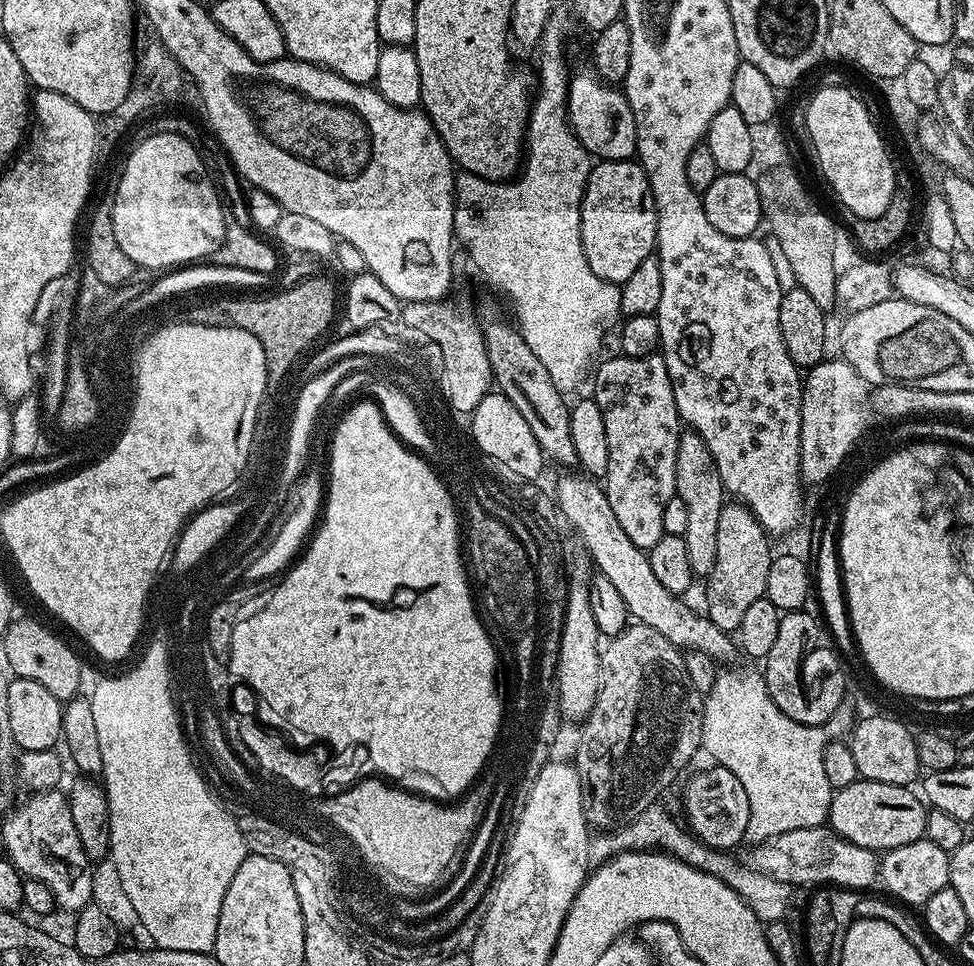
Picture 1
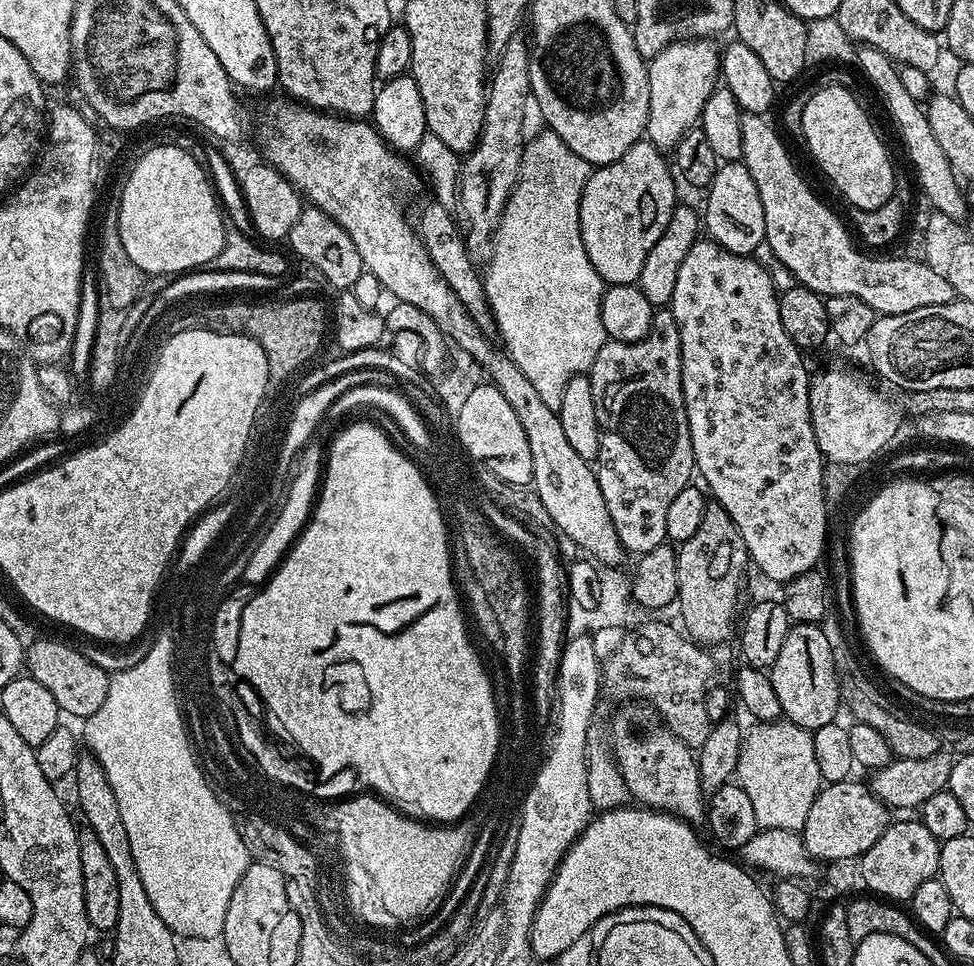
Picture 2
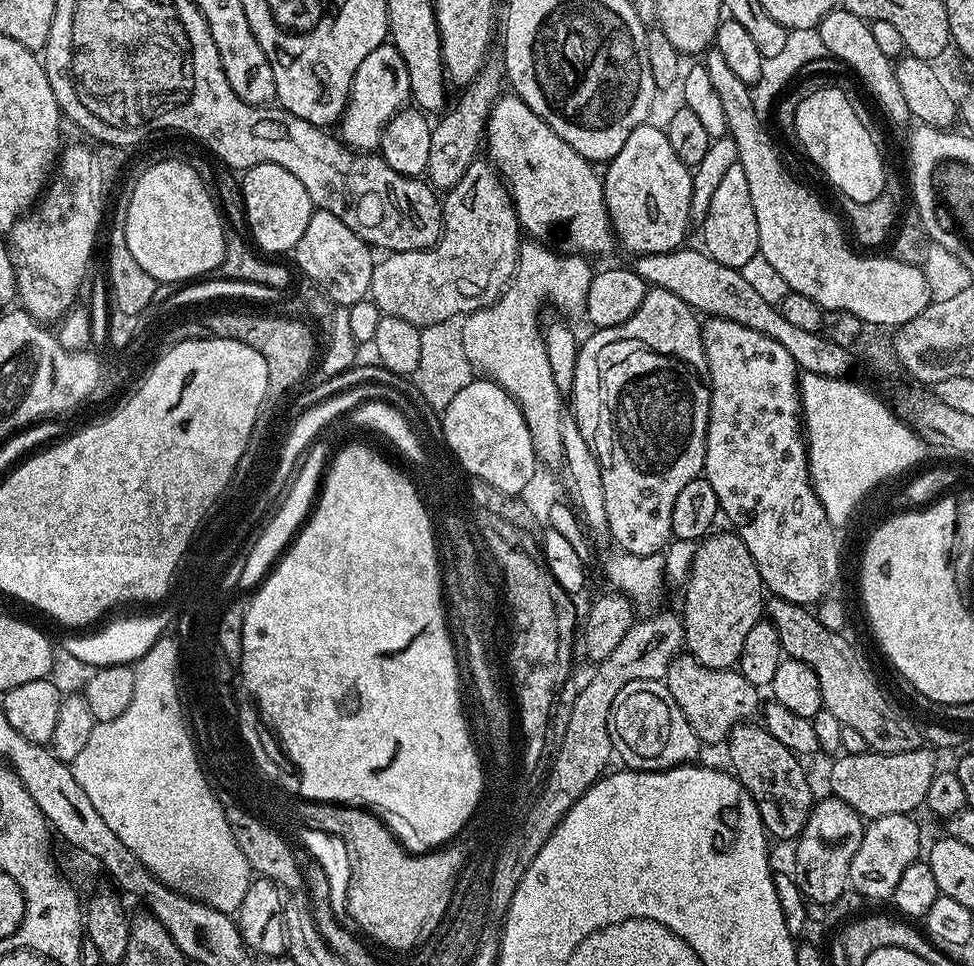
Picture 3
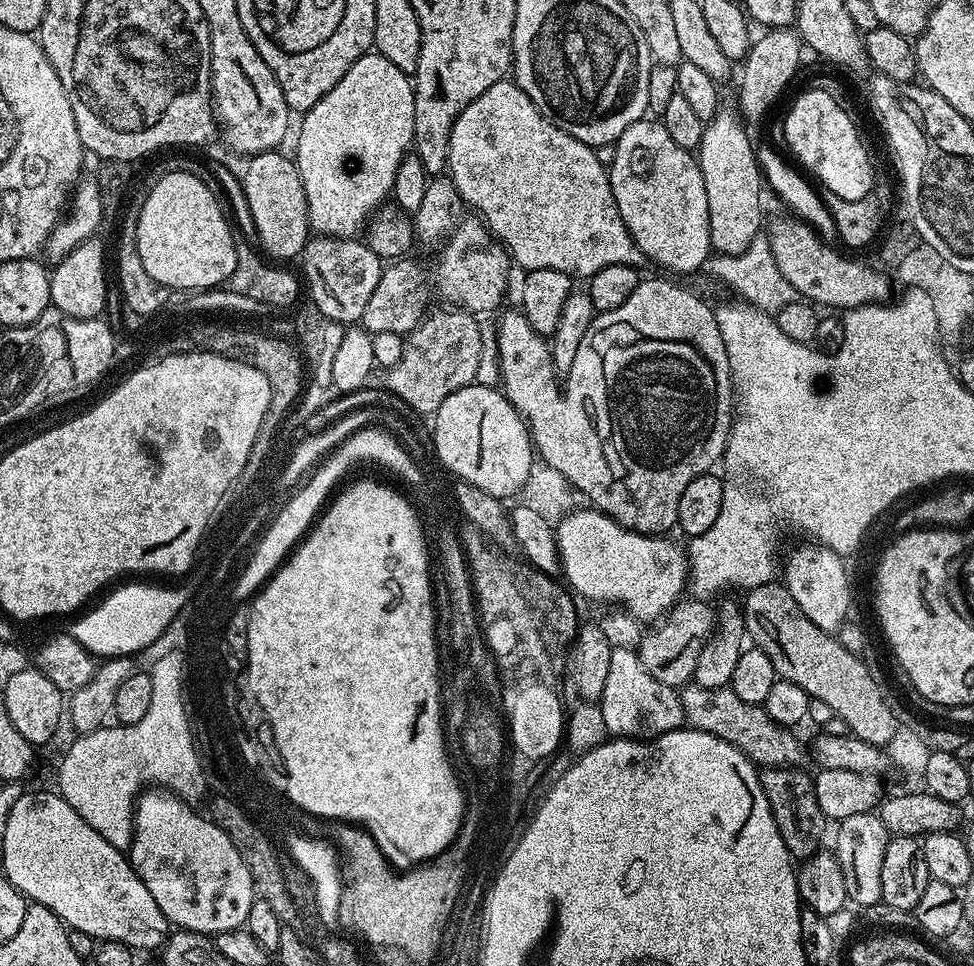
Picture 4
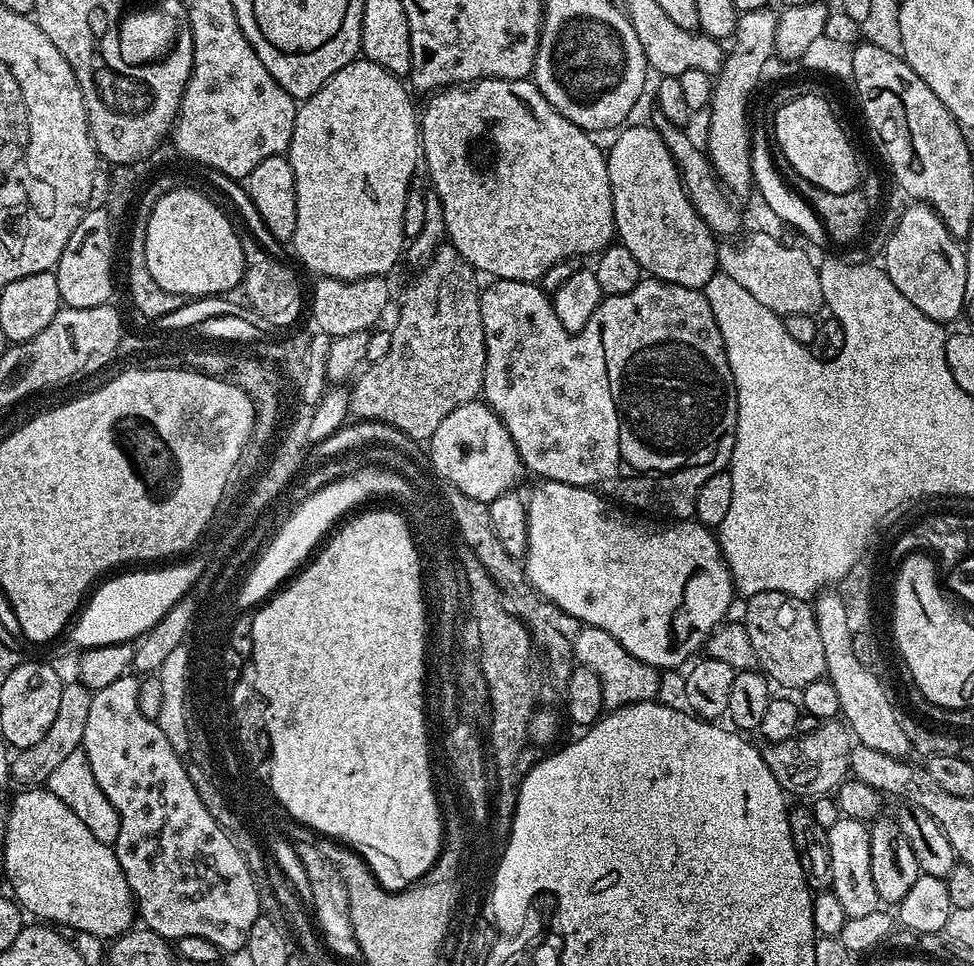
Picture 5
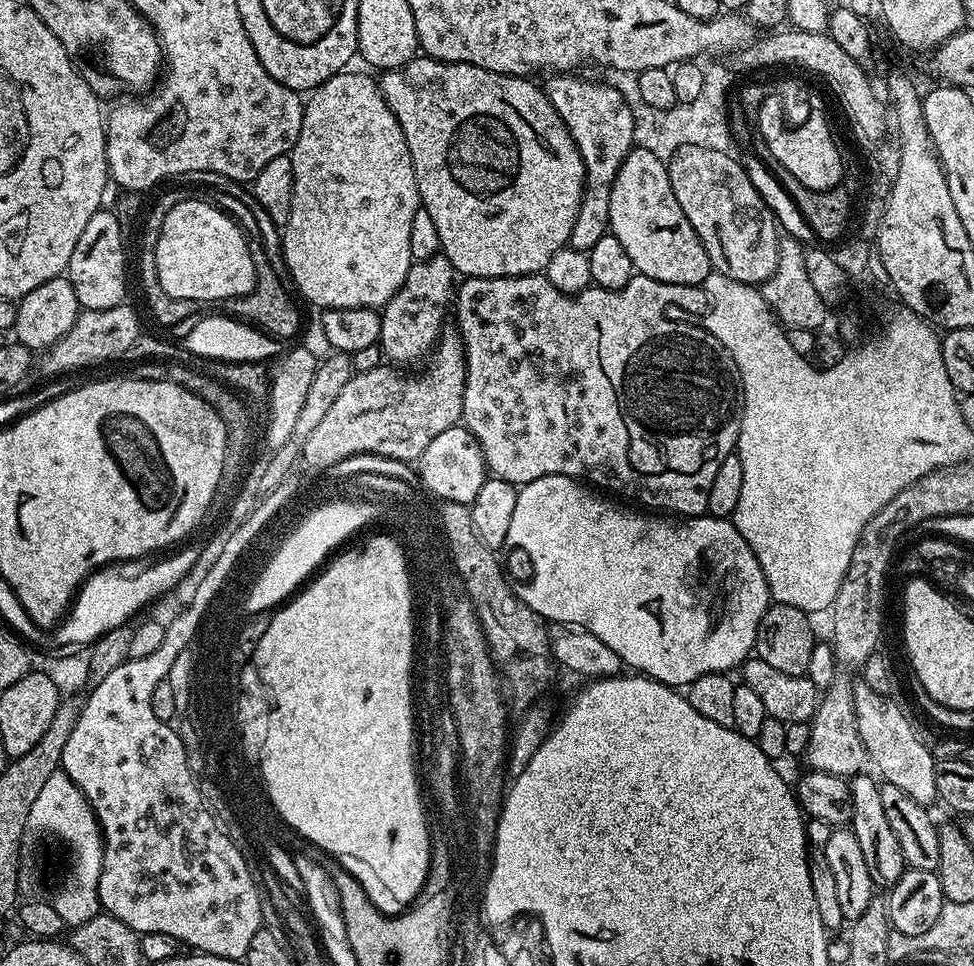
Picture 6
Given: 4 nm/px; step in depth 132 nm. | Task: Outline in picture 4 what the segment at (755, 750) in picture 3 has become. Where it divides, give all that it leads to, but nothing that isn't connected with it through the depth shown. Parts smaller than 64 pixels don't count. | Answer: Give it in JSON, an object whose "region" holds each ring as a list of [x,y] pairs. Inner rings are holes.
{"region":[[[765,768],[760,772],[760,785],[766,794],[766,802],[770,802],[770,810],[774,814],[774,822],[778,826],[778,834],[782,834],[782,842],[786,842],[786,850],[793,861],[809,860],[813,854],[821,851],[824,840],[826,819],[815,794],[815,782],[811,775],[794,768]]]}

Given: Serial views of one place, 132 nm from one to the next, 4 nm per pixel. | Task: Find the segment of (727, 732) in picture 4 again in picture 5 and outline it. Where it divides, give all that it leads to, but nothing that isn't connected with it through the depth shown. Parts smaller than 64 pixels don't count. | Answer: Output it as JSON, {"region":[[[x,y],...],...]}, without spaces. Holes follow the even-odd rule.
{"region":[[[824,722],[812,733],[791,736],[786,742],[765,743],[762,751],[770,774],[785,793],[809,798],[827,797],[844,783],[852,767],[853,737],[840,722]]]}

